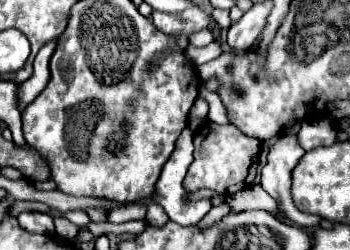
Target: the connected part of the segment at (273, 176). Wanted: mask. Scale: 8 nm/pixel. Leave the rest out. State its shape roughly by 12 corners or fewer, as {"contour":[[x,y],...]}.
{"contour":[[297,134],[271,144],[261,186],[293,224],[317,228],[289,194],[291,172],[305,150]]}

